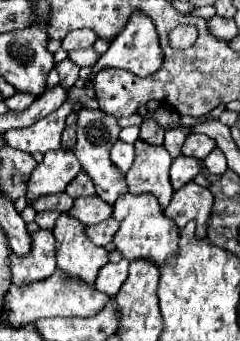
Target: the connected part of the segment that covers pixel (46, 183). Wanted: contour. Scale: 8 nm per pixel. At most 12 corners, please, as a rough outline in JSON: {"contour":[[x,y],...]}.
{"contour":[[51,151],[29,177],[27,203],[59,195],[81,171],[73,151]]}

